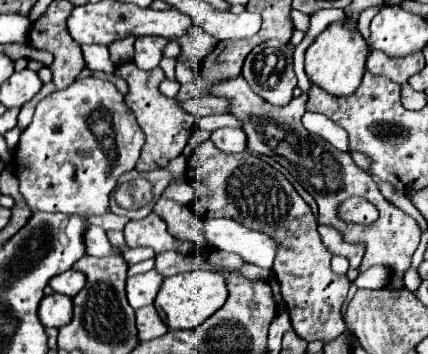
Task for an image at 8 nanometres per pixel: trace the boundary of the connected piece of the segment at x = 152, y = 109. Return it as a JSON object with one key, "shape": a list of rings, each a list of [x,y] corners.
{"shape":[[[127,62],[127,64],[117,66],[115,74],[121,76],[129,84],[129,92],[125,96],[125,102],[127,102],[127,108],[131,108],[131,112],[135,114],[135,120],[137,120],[139,128],[143,130],[143,134],[145,134],[143,152],[137,160],[135,170],[147,172],[147,170],[167,166],[169,160],[177,158],[181,154],[181,150],[185,148],[187,138],[191,136],[191,126],[195,124],[195,118],[191,114],[183,112],[177,100],[167,98],[159,92],[159,82],[165,78],[161,68],[145,72],[145,70],[139,70],[135,64]]]}

